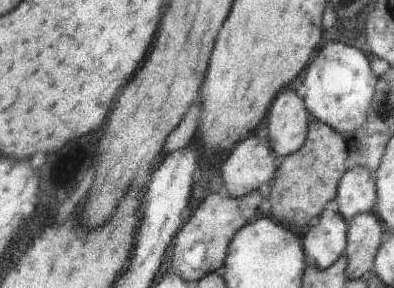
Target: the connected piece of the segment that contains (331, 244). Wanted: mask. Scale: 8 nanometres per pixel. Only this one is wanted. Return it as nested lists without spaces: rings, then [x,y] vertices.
[[[335,207],[323,212],[319,223],[304,235],[307,255],[311,255],[312,263],[321,269],[329,268],[340,258],[347,240],[347,223]]]

